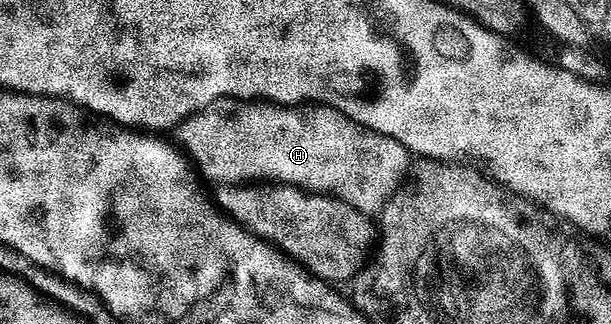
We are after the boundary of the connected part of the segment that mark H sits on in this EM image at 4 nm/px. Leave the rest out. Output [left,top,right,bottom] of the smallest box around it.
[177,97,409,215]

